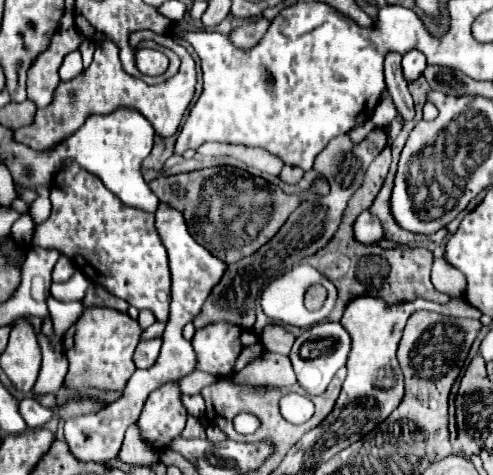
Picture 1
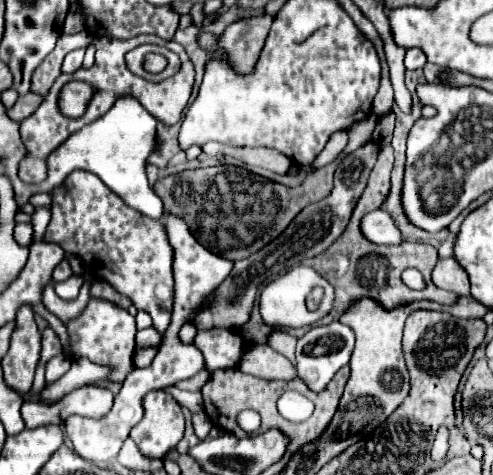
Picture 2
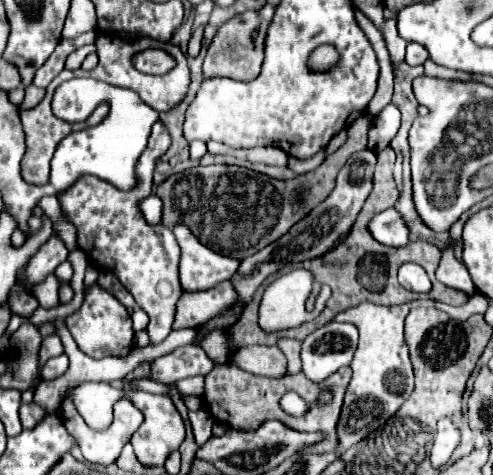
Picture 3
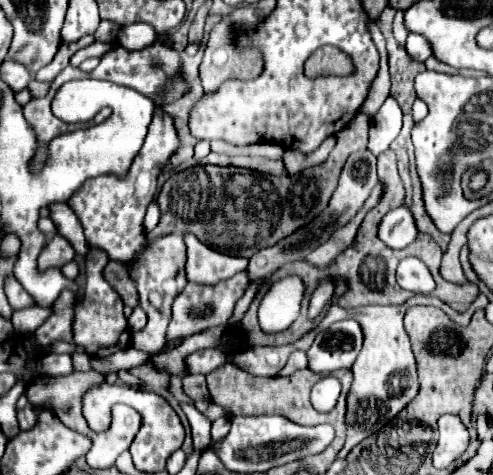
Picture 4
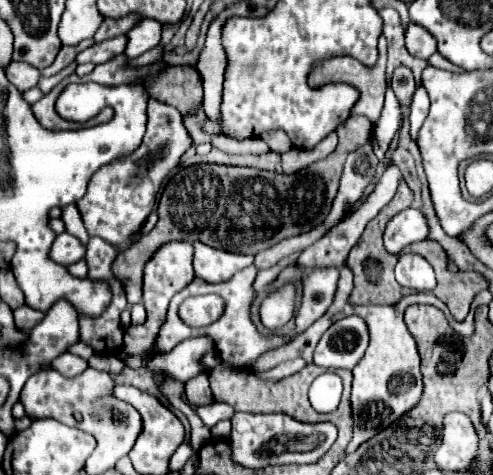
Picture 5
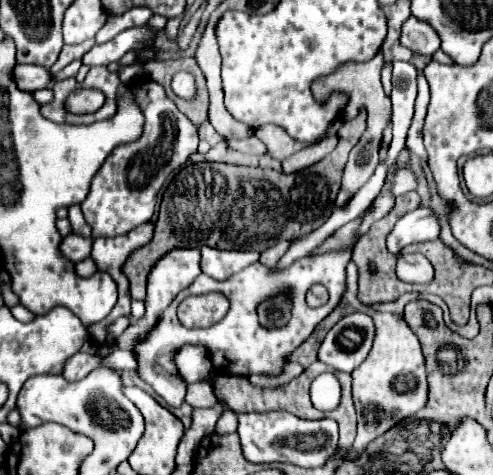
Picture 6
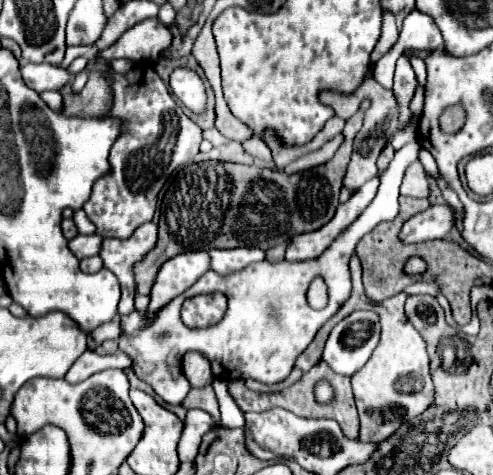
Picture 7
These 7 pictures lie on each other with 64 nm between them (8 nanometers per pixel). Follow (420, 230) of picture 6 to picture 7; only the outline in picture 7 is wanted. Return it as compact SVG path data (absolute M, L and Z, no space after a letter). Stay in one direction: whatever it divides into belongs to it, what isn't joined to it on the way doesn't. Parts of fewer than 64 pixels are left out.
M440 204L432 206L416 216L412 216L400 232L400 238L404 242L424 242L434 238L448 238L450 230L456 224L456 212L452 206Z

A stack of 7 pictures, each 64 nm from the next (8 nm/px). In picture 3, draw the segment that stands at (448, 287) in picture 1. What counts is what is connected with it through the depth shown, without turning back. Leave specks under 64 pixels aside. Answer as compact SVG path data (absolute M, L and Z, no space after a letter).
M451 248L442 252L442 256L436 270L436 278L452 288L460 288L464 292L474 292L472 278L466 270L466 266L457 260Z

